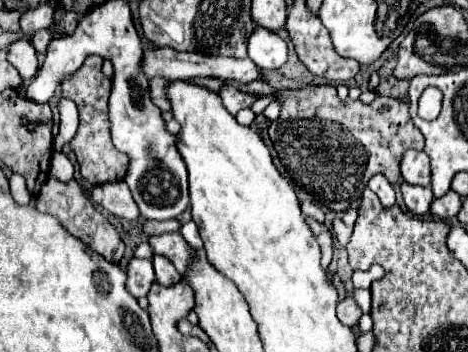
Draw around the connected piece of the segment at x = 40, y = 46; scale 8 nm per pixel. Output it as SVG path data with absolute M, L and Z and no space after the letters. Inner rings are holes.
M41 29L41 31L33 33L29 41L33 43L33 47L35 47L37 53L45 53L45 51L47 51L47 45L49 45L51 39L53 39L53 31L51 31L51 29Z

